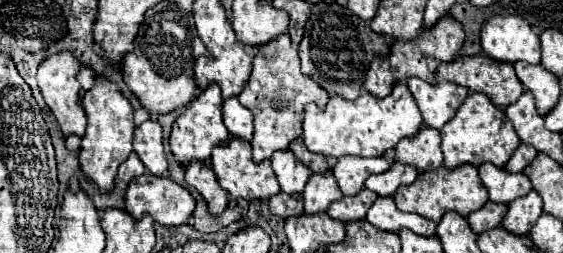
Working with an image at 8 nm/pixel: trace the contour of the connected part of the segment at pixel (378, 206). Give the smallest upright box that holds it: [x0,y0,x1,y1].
[366,196,436,236]

